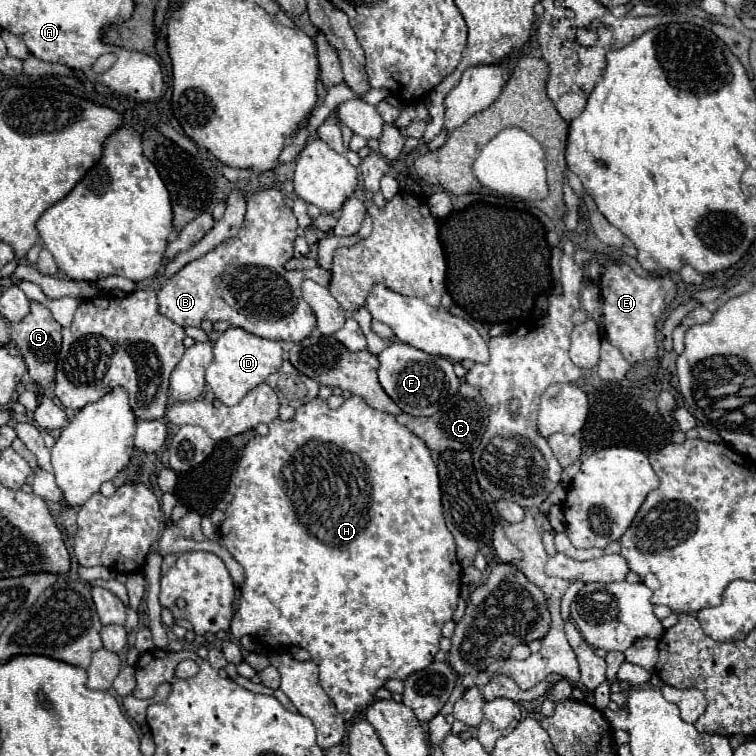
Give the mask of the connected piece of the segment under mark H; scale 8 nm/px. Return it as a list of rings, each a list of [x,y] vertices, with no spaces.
[[[352,395],[338,409],[330,409],[328,403],[320,397],[308,401],[306,405],[296,409],[292,421],[276,419],[270,425],[268,435],[252,437],[244,451],[242,459],[230,479],[228,491],[232,493],[232,501],[226,509],[226,519],[220,525],[220,539],[224,547],[234,555],[234,559],[246,571],[246,583],[240,593],[238,611],[230,623],[230,633],[234,639],[242,639],[244,635],[252,635],[254,639],[269,643],[269,638],[280,647],[300,645],[312,655],[312,661],[320,669],[320,685],[334,701],[336,709],[348,721],[356,711],[368,707],[374,701],[374,693],[388,679],[404,679],[408,673],[420,671],[428,667],[438,653],[440,629],[446,621],[452,619],[458,593],[460,593],[460,563],[456,559],[456,545],[452,533],[448,531],[442,515],[442,491],[438,479],[438,467],[432,459],[432,451],[424,445],[420,437],[416,437],[408,427],[400,425],[394,415],[372,409],[364,403],[362,397]]]

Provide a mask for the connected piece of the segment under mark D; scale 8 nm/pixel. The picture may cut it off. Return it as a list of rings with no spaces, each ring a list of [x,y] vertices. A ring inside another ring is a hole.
[[[230,327],[214,341],[214,361],[206,371],[206,385],[220,403],[236,405],[250,389],[266,383],[268,375],[276,373],[285,360],[280,341],[252,335],[240,327]]]

